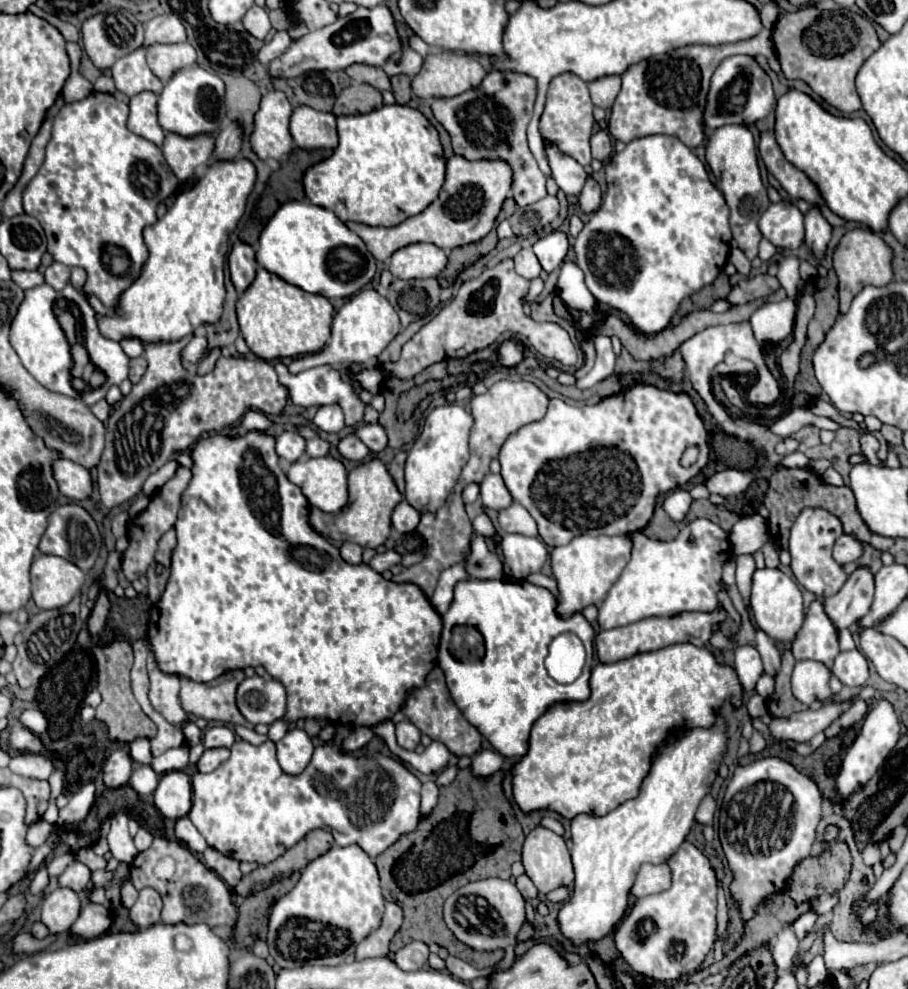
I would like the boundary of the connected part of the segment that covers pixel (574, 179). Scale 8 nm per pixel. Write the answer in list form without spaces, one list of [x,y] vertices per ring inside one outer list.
[[[548,147],[546,149],[548,155],[548,163],[552,169],[552,177],[558,183],[558,187],[566,193],[566,195],[580,195],[584,189],[584,181],[586,181],[586,173],[582,169],[582,165],[578,165],[572,157],[566,157],[564,153],[558,153],[558,149]]]

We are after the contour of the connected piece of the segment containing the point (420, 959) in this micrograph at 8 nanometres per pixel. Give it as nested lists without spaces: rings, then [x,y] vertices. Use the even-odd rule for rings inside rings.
[[[412,941],[392,955],[392,961],[402,971],[420,971],[428,963],[428,947],[422,941]]]

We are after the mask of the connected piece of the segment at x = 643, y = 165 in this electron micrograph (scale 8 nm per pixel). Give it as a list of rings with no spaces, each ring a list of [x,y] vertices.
[[[648,135],[648,137],[640,137],[640,139],[630,141],[624,151],[614,153],[614,155],[610,157],[608,167],[606,167],[606,175],[608,175],[608,177],[606,177],[606,179],[608,179],[606,197],[604,197],[600,209],[590,215],[590,221],[584,225],[584,229],[582,229],[582,231],[578,233],[578,237],[576,237],[576,243],[574,243],[576,265],[584,271],[586,287],[588,287],[590,293],[596,297],[596,301],[600,301],[600,303],[604,303],[604,305],[608,305],[608,307],[612,307],[612,309],[624,313],[636,333],[646,335],[646,337],[652,337],[652,335],[664,331],[666,327],[670,327],[672,317],[676,315],[680,303],[682,303],[686,297],[692,297],[692,295],[698,293],[704,285],[710,285],[710,283],[720,275],[720,271],[724,269],[724,265],[726,265],[726,261],[728,261],[728,255],[730,255],[730,243],[732,243],[732,233],[730,233],[730,209],[728,209],[726,199],[724,199],[724,195],[720,193],[720,189],[710,181],[704,163],[702,163],[682,141],[678,141],[678,139],[672,137],[672,135]]]

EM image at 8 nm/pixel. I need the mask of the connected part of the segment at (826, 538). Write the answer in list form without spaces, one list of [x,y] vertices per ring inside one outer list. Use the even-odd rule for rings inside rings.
[[[806,507],[802,509],[802,513],[796,517],[792,531],[790,531],[790,555],[792,555],[792,571],[794,577],[800,585],[804,585],[808,591],[812,591],[816,597],[830,597],[834,595],[846,581],[846,573],[844,569],[830,557],[830,549],[834,545],[834,541],[844,533],[842,529],[842,521],[832,515],[826,509],[820,507]]]

